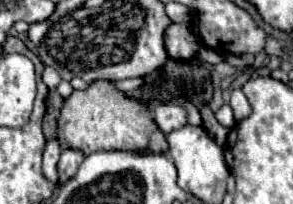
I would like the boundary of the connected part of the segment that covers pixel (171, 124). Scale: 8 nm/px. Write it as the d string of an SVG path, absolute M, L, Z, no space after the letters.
M169 101L167 105L159 103L155 109L153 109L153 117L155 117L155 123L159 125L159 129L163 133L169 133L173 129L179 129L183 125L187 125L187 111L185 107Z

